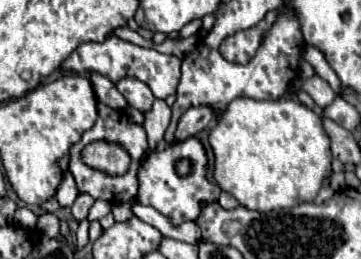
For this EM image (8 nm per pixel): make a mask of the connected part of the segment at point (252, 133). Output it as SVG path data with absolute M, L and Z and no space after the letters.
M236 98L220 114L216 126L208 134L208 142L214 152L214 180L222 192L232 194L244 208L270 212L290 208L300 202L312 202L322 188L324 178L332 172L330 162L330 140L324 134L322 118L310 108L292 98L280 98L272 102Z

